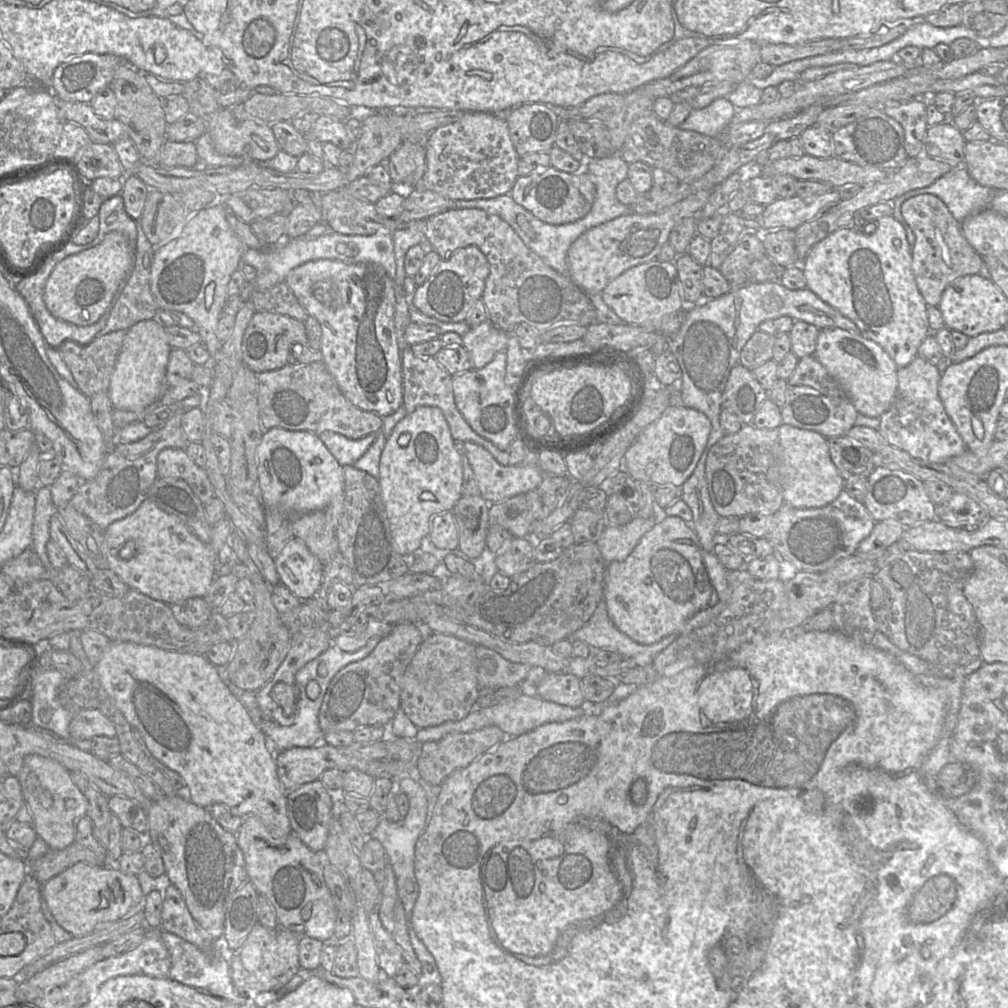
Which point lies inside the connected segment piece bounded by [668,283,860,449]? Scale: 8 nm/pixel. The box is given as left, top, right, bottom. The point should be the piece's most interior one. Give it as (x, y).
(707, 346)

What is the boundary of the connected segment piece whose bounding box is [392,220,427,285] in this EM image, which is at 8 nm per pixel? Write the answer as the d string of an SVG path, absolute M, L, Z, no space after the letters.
M416 220L407 223L392 232L394 242L394 252L397 264L397 284L403 285L407 276L404 269L404 259L407 251L414 246L419 245L425 238L425 220Z

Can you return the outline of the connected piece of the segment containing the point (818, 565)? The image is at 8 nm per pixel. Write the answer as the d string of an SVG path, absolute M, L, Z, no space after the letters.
M843 490L833 502L819 508L794 508L784 504L773 514L767 540L777 556L792 563L798 571L824 572L858 552L859 544L870 535L875 524L863 502Z

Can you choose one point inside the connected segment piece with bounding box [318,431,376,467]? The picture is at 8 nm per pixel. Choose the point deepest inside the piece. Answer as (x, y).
(346, 451)

